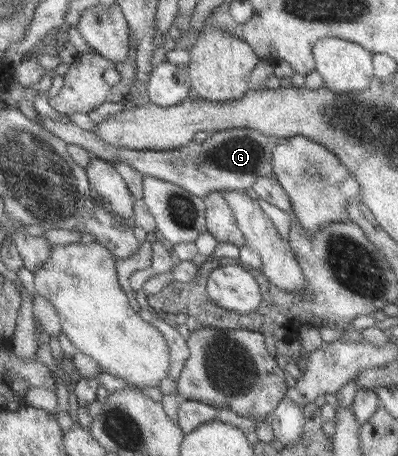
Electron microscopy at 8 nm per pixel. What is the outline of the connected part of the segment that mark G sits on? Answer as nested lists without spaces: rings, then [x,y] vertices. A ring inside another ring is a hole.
[[[40,116],[39,123],[50,132],[54,132],[56,136],[66,140],[68,144],[85,148],[93,154],[94,158],[104,159],[111,163],[126,161],[143,175],[160,178],[160,180],[181,186],[190,194],[195,194],[200,198],[208,196],[210,192],[228,192],[228,190],[243,192],[252,186],[256,177],[267,177],[272,174],[270,157],[272,157],[272,147],[278,141],[277,138],[264,136],[252,129],[235,128],[211,133],[202,143],[192,141],[170,150],[126,150],[126,148],[114,148],[112,144],[106,144],[93,130],[84,130],[74,122],[64,123],[61,119],[52,120],[52,118]]]

